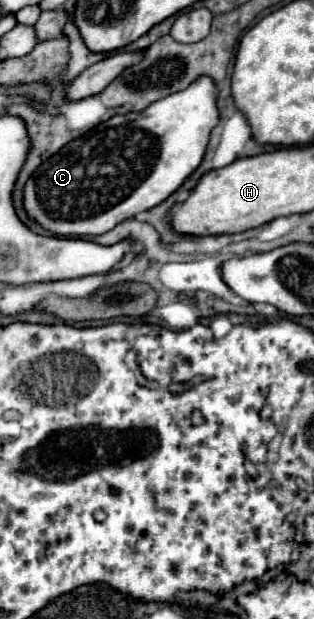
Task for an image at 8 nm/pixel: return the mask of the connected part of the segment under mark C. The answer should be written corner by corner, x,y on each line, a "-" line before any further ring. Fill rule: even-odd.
200,77
188,89
140,113
114,115
64,145
32,173
22,191
24,209
32,221
54,235
102,235
174,193
200,165
216,123
216,85
210,77

